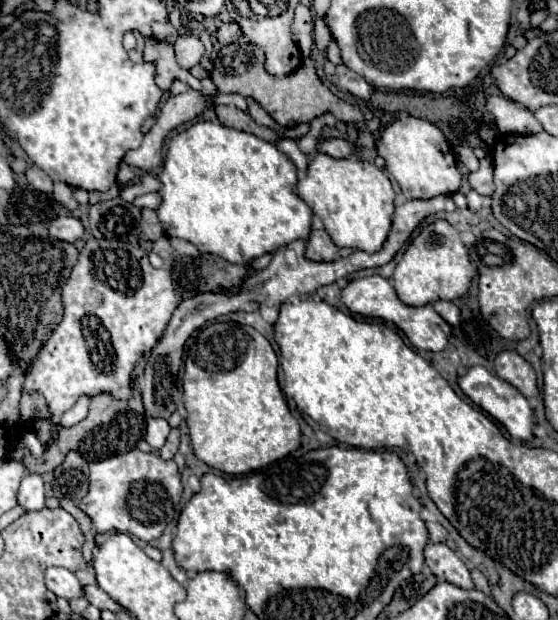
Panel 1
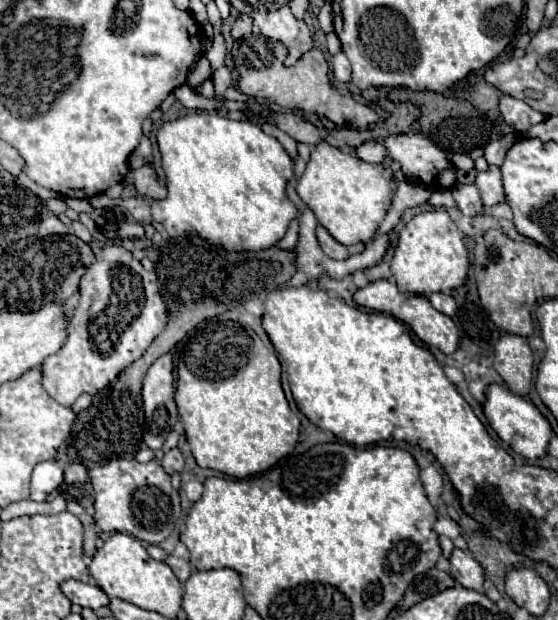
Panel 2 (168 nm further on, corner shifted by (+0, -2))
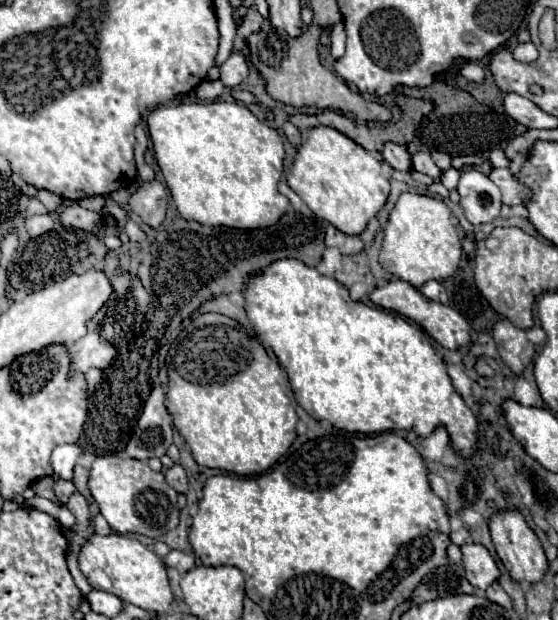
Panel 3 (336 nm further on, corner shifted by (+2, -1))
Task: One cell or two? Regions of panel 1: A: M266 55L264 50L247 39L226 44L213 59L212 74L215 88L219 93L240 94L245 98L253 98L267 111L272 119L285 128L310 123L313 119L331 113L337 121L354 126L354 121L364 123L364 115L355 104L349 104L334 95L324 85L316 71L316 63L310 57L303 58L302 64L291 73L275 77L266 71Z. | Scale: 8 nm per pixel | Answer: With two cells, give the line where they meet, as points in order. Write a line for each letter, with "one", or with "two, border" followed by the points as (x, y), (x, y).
A: one

